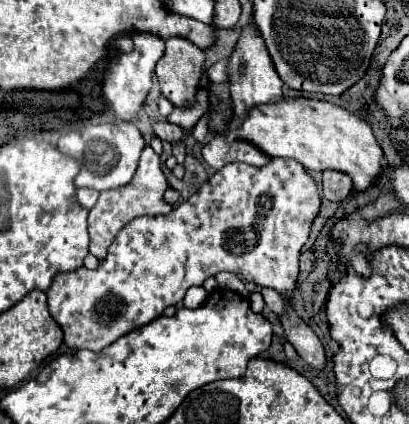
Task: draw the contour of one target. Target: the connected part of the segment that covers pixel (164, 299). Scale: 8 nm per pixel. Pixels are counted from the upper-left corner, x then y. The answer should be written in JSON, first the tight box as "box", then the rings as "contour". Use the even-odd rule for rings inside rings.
{"box":[46,158,324,368],"contour":[[[272,158],[266,166],[254,168],[248,164],[228,164],[218,170],[196,194],[186,202],[178,204],[168,216],[140,216],[128,222],[108,248],[106,260],[100,264],[102,270],[74,270],[56,274],[46,296],[48,310],[52,318],[64,332],[64,342],[70,348],[102,350],[120,336],[142,328],[154,318],[162,316],[166,306],[178,304],[186,290],[192,286],[202,286],[202,282],[218,272],[234,272],[244,280],[258,286],[276,290],[290,308],[280,314],[280,324],[284,328],[286,340],[296,348],[298,356],[314,368],[324,368],[324,348],[318,336],[292,308],[292,292],[296,290],[298,278],[298,256],[300,248],[310,236],[310,226],[320,214],[320,194],[312,176],[300,166],[300,162],[290,158]]]}

